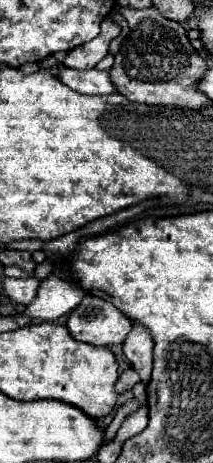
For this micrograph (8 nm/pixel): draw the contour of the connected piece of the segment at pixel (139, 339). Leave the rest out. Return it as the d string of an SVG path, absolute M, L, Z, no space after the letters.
M133 325L133 331L123 343L123 353L129 359L131 367L139 373L141 383L147 385L153 367L153 339L143 325Z

